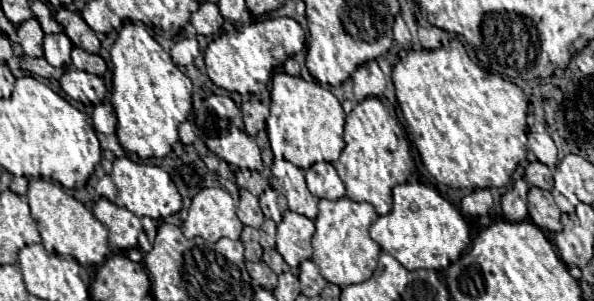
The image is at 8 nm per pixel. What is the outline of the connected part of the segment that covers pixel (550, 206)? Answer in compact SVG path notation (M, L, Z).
M531 188L529 190L529 198L527 198L527 210L529 210L529 218L541 228L547 230L551 234L557 234L559 230L563 230L561 226L561 212L553 202L551 192L541 190L541 188Z

